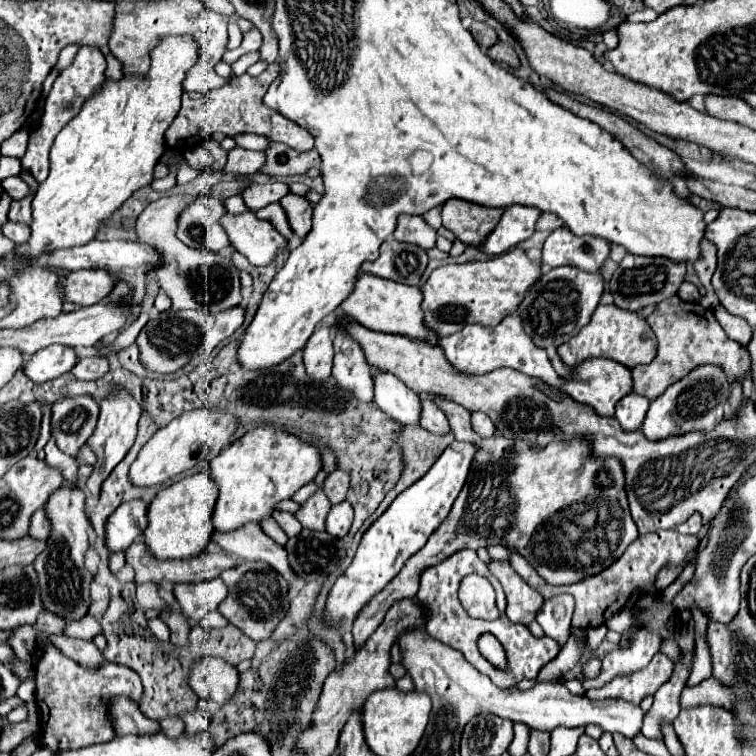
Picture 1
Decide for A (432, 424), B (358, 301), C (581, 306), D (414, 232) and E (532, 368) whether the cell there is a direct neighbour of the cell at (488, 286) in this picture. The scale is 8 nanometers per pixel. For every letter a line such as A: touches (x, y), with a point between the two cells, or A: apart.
A: apart
B: touches (423, 315)
C: touches (528, 291)
D: apart
E: touches (478, 324)

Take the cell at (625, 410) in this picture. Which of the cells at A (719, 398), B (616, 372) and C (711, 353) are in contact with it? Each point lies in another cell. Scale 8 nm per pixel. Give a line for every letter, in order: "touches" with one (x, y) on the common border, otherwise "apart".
A: touches (645, 414)
B: touches (619, 400)
C: touches (641, 394)

